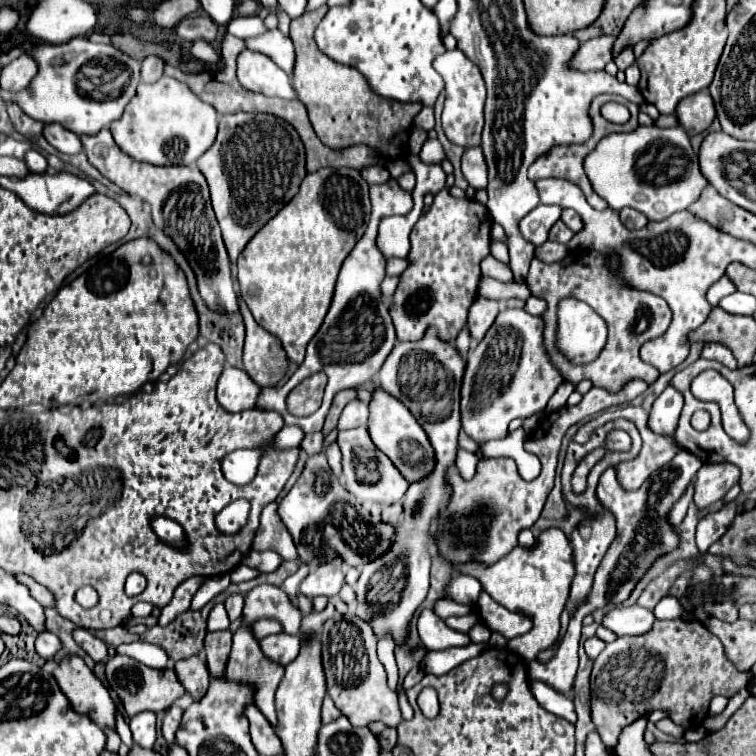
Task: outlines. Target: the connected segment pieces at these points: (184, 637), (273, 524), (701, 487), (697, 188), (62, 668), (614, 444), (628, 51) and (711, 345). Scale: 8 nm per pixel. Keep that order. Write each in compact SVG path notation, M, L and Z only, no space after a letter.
M216 600L208 602L204 608L196 612L184 612L176 616L168 626L152 626L140 638L146 642L160 644L168 656L176 662L180 658L188 658L192 654L192 646L202 646L206 634L206 616Z
M270 502L260 516L260 528L256 532L252 549L257 551L274 550L282 556L282 560L296 560L296 548L292 536L284 522L276 514L276 502Z
M710 464L710 474L694 480L694 504L698 510L708 508L738 482L740 470L734 464Z
M652 124L638 126L632 132L610 134L586 156L584 170L594 192L602 196L610 208L622 210L630 206L656 222L678 210L686 210L708 184L700 174L698 156L690 146L688 134L682 132L680 126L658 128Z
M78 656L62 660L54 676L78 714L88 716L100 728L116 728L116 704L108 688Z
M612 430L606 438L606 446L612 450L628 450L630 448L630 436L622 430Z
M628 46L628 48L624 48L624 50L620 52L620 56L618 56L614 62L616 62L618 70L626 70L630 64L634 64L634 54L632 54L632 48L630 48L630 46Z
M708 342L708 344L704 344L704 348L702 348L702 352L700 352L700 358L718 360L718 362L722 362L726 368L732 368L732 370L738 368L736 358L732 356L732 352L730 352L726 346L716 344L716 342Z

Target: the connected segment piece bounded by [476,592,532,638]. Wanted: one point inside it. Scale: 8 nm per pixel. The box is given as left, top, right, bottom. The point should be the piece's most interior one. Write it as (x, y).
(497, 617)

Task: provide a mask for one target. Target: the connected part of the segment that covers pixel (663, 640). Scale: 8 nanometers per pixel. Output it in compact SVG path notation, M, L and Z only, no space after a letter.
M656 620L654 628L650 628L650 632L642 636L622 636L622 638L616 638L612 644L606 644L604 652L594 660L594 670L590 680L592 722L596 725L595 730L606 746L616 744L620 730L630 720L636 719L638 712L664 710L670 714L670 720L674 724L682 728L694 728L702 724L708 712L708 704L714 696L722 694L730 698L738 690L746 688L750 678L752 678L750 672L740 672L730 660L724 658L722 642L718 640L718 636L708 632L700 622Z

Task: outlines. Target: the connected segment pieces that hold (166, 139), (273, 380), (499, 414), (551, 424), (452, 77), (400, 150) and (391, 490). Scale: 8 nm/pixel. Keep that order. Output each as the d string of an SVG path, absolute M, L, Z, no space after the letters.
M168 76L154 84L140 84L122 118L110 124L116 144L128 156L154 166L192 166L212 146L216 130L216 110L194 96L186 84Z
M240 302L240 312L246 324L246 344L244 344L244 370L258 386L274 386L286 374L288 358L282 350L282 344L276 336L258 326L246 308Z
M502 308L498 320L482 342L466 356L466 374L462 384L462 428L476 444L508 436L508 424L514 418L528 418L542 412L562 384L560 372L550 364L542 346L542 318L524 310Z
M630 380L618 394L610 394L604 388L592 388L588 394L584 394L582 402L570 408L560 408L556 412L546 414L540 422L540 426L530 434L534 438L526 438L524 450L530 454L538 454L542 462L540 476L532 482L526 482L516 468L516 462L512 458L488 458L478 464L476 476L472 480L462 480L458 474L458 468L448 468L448 482L452 484L452 500L446 506L446 510L440 512L440 522L436 530L436 540L432 550L438 552L442 558L448 558L452 564L460 564L466 560L480 560L486 564L494 564L496 560L504 558L518 546L518 534L520 530L532 528L532 524L540 518L544 500L548 492L554 486L554 470L556 460L560 452L560 442L566 434L566 430L588 418L596 412L602 412L612 406L622 406L626 402L632 402L636 396L646 392L648 384L642 380Z
M450 50L444 52L434 60L436 72L444 78L444 112L442 112L442 128L446 138L462 148L474 148L480 146L480 132L484 124L484 100L486 100L486 88L482 74L474 62L470 62L462 50Z
M326 6L302 14L290 24L290 38L296 44L296 64L292 70L292 86L296 98L306 104L310 124L318 138L338 150L352 144L368 144L380 150L386 158L398 158L408 152L408 130L412 126L414 116L422 110L420 104L404 104L396 100L388 100L376 96L366 80L350 66L338 64L324 56L314 42L314 28L326 14Z
M364 426L338 432L338 446L340 446L342 458L344 458L342 474L346 478L348 492L352 492L360 500L372 500L378 504L394 504L404 496L404 492L408 488L408 480L402 478L398 468L394 468L392 460L372 444L368 430Z

